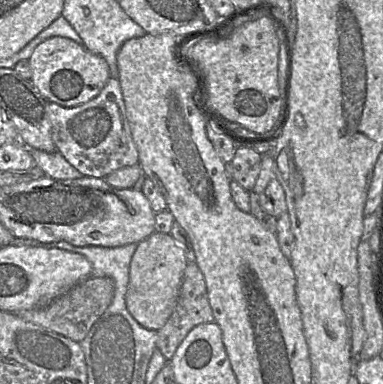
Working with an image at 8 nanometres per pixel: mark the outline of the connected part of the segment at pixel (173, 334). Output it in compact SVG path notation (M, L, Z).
M188 262L176 306L165 325L157 331L157 348L169 362L192 328L213 321L204 276L196 263Z

